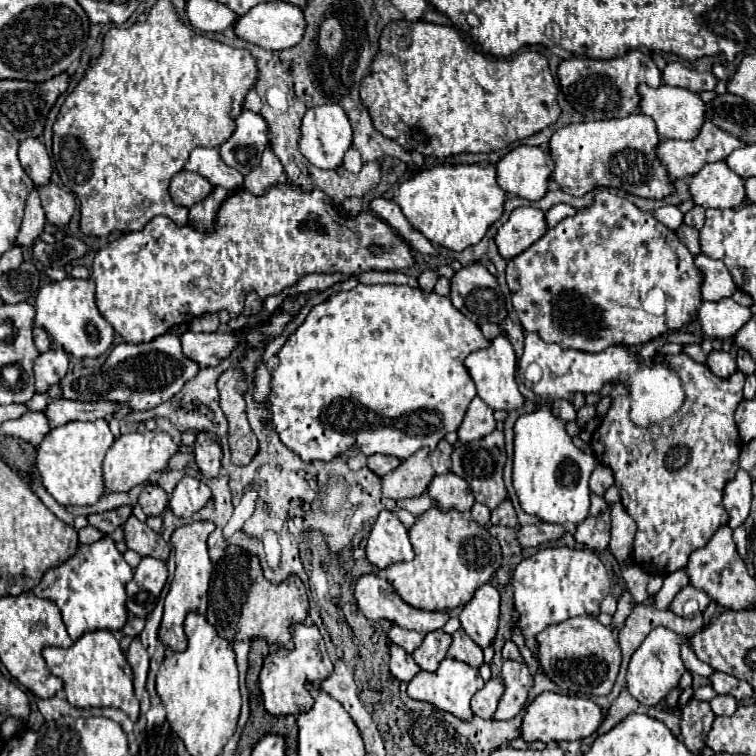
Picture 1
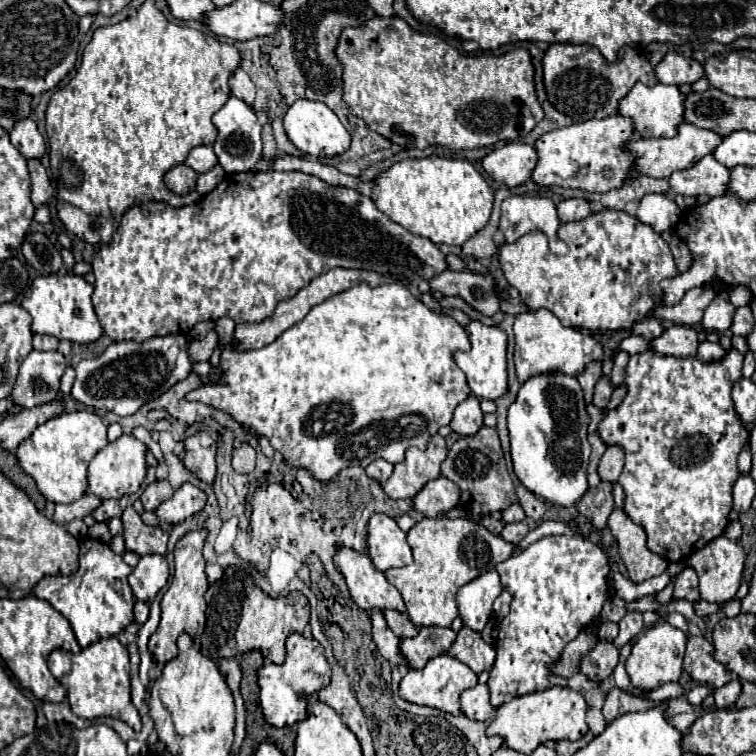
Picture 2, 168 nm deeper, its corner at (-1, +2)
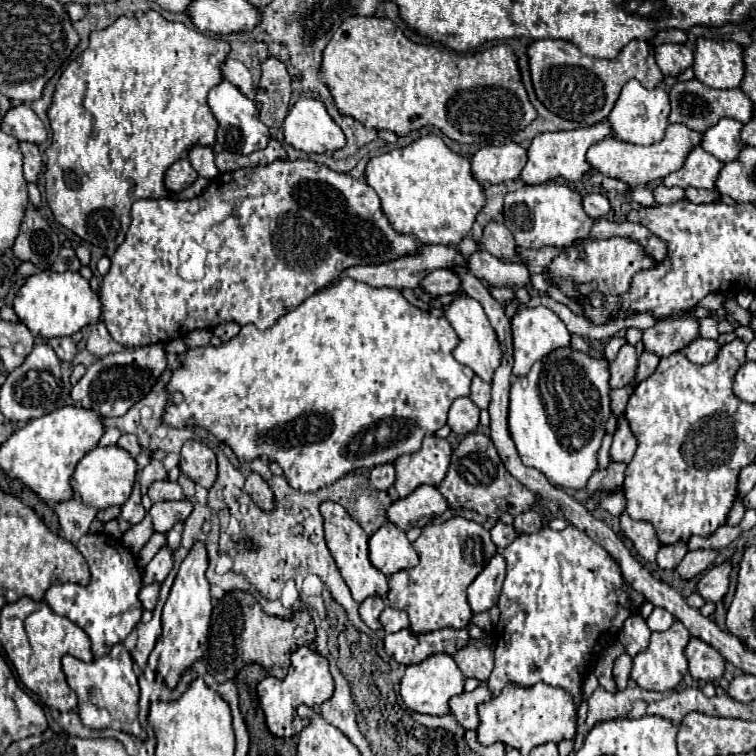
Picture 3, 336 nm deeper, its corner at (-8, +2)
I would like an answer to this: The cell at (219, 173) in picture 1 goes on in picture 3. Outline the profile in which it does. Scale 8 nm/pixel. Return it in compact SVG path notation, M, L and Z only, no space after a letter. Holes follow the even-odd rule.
M196 145L192 147L190 155L188 155L192 167L196 169L196 173L204 179L214 179L214 175L218 175L218 169L216 169L216 163L214 163L214 151L210 147L202 147L202 145Z

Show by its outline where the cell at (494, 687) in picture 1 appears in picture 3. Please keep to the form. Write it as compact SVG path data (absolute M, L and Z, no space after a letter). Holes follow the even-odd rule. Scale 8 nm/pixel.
M478 685L472 693L460 693L450 697L450 713L464 729L474 729L478 727L478 703L484 703L490 697L492 693L488 691L488 687Z

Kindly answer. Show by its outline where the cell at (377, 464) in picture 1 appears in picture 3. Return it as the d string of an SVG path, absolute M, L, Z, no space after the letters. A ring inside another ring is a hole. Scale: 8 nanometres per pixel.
M386 463L386 465L378 465L370 471L370 485L378 491L388 491L396 481L396 473L394 473L394 465Z

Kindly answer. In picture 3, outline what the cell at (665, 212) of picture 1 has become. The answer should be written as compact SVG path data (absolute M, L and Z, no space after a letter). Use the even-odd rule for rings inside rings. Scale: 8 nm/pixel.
M638 185L638 187L632 187L628 197L632 201L636 201L638 205L642 207L652 207L656 201L654 201L654 195L652 195L652 189L650 187L644 187L644 185Z

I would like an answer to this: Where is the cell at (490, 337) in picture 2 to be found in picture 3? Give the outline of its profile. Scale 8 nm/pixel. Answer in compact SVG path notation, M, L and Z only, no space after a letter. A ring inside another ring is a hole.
M458 291L454 293L454 299L452 303L444 305L444 317L448 319L448 323L452 325L452 329L456 331L460 343L454 347L452 355L458 363L470 367L478 377L482 377L484 381L492 381L492 375L494 375L494 369L500 365L500 357L502 357L502 351L500 351L500 343L494 335L494 329L490 327L490 321L486 319L486 313L482 309L482 305L472 299L470 295L466 295L464 291Z

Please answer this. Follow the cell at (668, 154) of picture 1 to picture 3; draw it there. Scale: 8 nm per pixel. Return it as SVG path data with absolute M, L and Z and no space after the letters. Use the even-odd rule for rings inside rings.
M668 125L662 141L658 141L654 145L646 145L646 147L622 143L622 141L614 139L612 135L608 135L588 149L586 161L592 169L600 171L602 175L620 179L630 187L654 185L660 179L664 179L668 173L678 171L678 167L682 167L682 163L686 159L686 151L690 151L690 147L696 147L700 143L700 137L702 137L700 133L690 131L688 127L682 127L682 125Z

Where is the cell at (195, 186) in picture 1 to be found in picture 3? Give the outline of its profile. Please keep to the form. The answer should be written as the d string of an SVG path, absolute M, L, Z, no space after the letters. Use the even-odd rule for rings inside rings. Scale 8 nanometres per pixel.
M180 159L168 169L168 173L164 175L164 179L168 179L168 181L164 181L164 183L168 183L166 187L168 187L170 193L180 193L188 185L192 185L196 181L196 177L198 177L198 173L192 169L190 161Z

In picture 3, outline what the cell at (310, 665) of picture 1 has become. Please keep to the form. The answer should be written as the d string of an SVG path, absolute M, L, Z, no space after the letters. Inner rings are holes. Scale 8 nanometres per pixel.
M298 647L290 659L292 659L290 671L282 681L276 677L266 677L264 681L258 683L258 699L266 717L266 725L274 737L282 737L282 739L298 735L306 727L306 721L302 721L296 715L298 705L302 703L308 707L322 705L334 693L334 681L328 671L326 657L322 657L318 651L310 651L308 647Z

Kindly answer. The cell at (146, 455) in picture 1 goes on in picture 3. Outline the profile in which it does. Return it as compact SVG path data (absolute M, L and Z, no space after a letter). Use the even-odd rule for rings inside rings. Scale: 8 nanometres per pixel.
M112 445L112 447L94 447L92 451L88 451L76 465L70 485L84 505L94 509L106 509L112 505L126 503L126 499L130 497L134 479L136 479L134 457L128 451L120 449L118 445Z

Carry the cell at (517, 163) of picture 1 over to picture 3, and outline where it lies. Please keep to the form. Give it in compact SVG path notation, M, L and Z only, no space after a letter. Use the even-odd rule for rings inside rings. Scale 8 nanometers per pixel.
M516 143L506 145L486 145L472 155L472 175L484 183L504 183L518 179L522 167L526 165L526 149Z

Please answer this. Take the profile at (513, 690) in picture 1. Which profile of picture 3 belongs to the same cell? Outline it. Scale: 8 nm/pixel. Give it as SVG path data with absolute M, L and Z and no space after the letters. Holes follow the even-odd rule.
M568 525L564 531L544 527L532 535L518 535L502 555L506 559L506 579L498 599L500 619L494 625L494 671L486 683L488 689L492 695L498 695L506 683L532 687L542 681L568 691L574 705L580 705L582 681L602 651L602 643L610 643L632 611L636 611L636 605L628 595L630 585L624 581L620 565L608 551L574 525Z

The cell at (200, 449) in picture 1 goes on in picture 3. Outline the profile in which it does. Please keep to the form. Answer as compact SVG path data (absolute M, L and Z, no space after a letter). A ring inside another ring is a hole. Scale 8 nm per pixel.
M186 441L180 451L180 471L196 485L210 489L216 481L216 455L200 441Z

